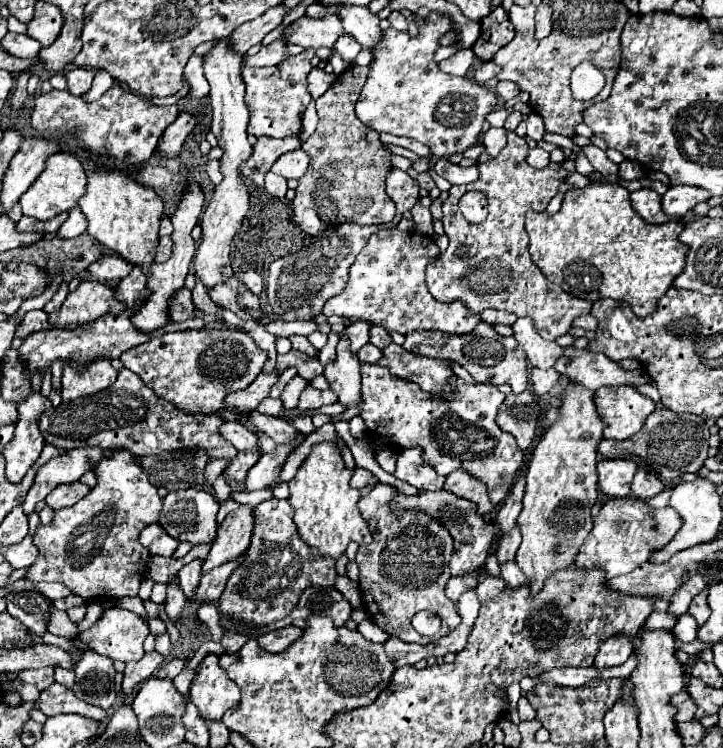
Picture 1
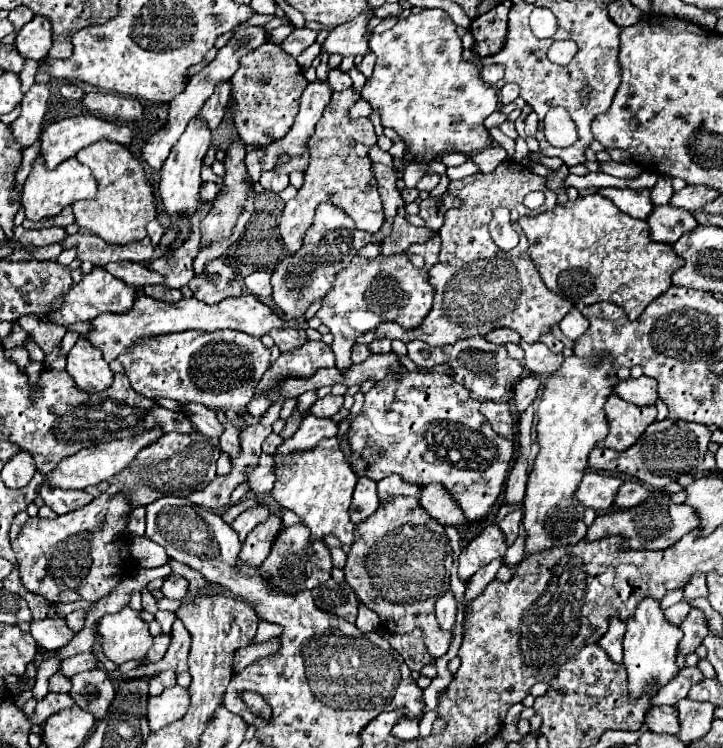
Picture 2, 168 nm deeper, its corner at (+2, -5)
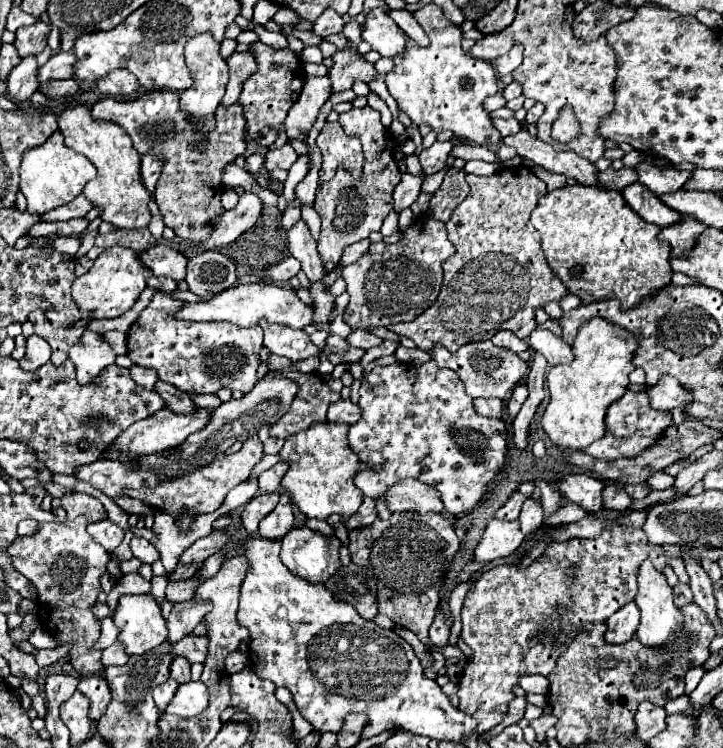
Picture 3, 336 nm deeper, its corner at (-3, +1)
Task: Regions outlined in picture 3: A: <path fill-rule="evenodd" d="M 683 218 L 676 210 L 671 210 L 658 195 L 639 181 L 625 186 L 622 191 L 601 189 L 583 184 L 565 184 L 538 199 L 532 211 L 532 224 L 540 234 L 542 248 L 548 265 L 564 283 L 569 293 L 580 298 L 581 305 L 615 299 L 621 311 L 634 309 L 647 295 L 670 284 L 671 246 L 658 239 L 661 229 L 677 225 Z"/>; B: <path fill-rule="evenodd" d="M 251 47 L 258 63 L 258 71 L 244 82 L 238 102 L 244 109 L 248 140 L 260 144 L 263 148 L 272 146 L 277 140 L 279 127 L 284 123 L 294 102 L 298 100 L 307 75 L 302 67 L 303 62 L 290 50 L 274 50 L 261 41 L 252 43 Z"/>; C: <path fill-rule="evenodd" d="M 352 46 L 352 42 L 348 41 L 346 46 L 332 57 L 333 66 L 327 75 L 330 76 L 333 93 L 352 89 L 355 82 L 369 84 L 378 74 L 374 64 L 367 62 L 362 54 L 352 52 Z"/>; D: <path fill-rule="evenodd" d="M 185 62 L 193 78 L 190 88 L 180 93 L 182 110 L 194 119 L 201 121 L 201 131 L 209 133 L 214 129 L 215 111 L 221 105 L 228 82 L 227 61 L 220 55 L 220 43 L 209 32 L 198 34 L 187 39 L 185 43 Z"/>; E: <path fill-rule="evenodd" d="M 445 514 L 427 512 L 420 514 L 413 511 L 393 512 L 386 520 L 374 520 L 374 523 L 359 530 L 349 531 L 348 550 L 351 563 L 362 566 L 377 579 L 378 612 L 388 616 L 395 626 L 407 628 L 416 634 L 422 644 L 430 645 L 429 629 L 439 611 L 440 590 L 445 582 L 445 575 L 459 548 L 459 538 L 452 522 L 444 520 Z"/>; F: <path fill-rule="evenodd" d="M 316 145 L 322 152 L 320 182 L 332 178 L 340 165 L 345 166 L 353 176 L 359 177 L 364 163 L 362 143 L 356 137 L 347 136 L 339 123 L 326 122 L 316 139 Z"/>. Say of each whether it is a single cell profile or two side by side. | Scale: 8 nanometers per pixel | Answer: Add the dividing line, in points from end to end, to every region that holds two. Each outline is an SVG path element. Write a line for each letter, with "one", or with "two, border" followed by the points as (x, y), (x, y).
A: two, border (621, 191), (620, 193), (625, 201), (636, 213), (648, 222), (661, 228)
B: one
C: one
D: one
E: one
F: one

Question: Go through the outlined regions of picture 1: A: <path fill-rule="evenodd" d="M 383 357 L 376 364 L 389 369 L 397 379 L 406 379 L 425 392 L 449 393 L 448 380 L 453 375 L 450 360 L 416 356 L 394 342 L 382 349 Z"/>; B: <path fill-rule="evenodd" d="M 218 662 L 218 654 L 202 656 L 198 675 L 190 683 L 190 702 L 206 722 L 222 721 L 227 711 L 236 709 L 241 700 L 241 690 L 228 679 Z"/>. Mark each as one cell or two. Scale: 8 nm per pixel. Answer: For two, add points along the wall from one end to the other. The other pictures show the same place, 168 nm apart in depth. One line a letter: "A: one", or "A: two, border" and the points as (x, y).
A: one
B: one

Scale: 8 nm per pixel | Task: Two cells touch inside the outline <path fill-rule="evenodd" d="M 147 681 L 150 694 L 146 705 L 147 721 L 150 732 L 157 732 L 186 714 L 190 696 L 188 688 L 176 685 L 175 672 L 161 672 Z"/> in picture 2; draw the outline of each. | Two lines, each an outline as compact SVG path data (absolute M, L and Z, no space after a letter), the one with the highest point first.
M172 671L161 672L147 678L148 693L156 696L163 692L164 688L170 688L176 685L176 673Z
M178 685L164 688L159 695L150 695L146 705L150 732L157 732L157 730L179 720L186 714L189 703L188 688Z

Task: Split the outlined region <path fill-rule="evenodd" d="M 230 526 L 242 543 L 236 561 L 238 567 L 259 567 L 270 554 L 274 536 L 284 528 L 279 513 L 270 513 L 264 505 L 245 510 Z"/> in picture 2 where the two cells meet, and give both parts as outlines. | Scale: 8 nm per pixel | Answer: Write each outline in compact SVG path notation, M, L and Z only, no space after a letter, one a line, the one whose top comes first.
M259 505L239 514L230 526L237 532L239 540L243 543L246 536L259 524L265 523L269 517L270 511L267 509L267 506Z
M270 513L269 519L265 523L259 524L252 532L246 536L241 545L236 565L246 565L246 567L259 567L270 554L274 536L284 528L279 513Z

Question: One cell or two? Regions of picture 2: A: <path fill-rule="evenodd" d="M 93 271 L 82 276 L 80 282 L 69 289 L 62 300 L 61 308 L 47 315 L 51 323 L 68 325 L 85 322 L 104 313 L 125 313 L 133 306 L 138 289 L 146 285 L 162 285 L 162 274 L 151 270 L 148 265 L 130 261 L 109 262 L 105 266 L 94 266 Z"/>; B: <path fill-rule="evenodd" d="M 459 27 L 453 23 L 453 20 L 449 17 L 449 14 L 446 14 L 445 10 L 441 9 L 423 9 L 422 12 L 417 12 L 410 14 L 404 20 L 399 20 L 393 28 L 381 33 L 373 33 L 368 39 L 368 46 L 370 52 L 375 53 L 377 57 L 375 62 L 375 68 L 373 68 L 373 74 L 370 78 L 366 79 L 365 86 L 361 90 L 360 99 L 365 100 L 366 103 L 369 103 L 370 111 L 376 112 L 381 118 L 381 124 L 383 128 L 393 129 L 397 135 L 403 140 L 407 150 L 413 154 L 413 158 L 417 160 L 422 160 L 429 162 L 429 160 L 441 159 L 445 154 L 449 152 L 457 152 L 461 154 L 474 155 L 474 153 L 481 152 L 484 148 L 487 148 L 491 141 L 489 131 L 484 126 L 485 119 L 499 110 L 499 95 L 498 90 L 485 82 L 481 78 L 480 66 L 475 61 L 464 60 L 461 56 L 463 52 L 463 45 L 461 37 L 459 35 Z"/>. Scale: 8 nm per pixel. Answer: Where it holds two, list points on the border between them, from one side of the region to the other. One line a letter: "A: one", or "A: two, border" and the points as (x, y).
A: two, border (102, 267), (124, 283), (138, 288)
B: one

